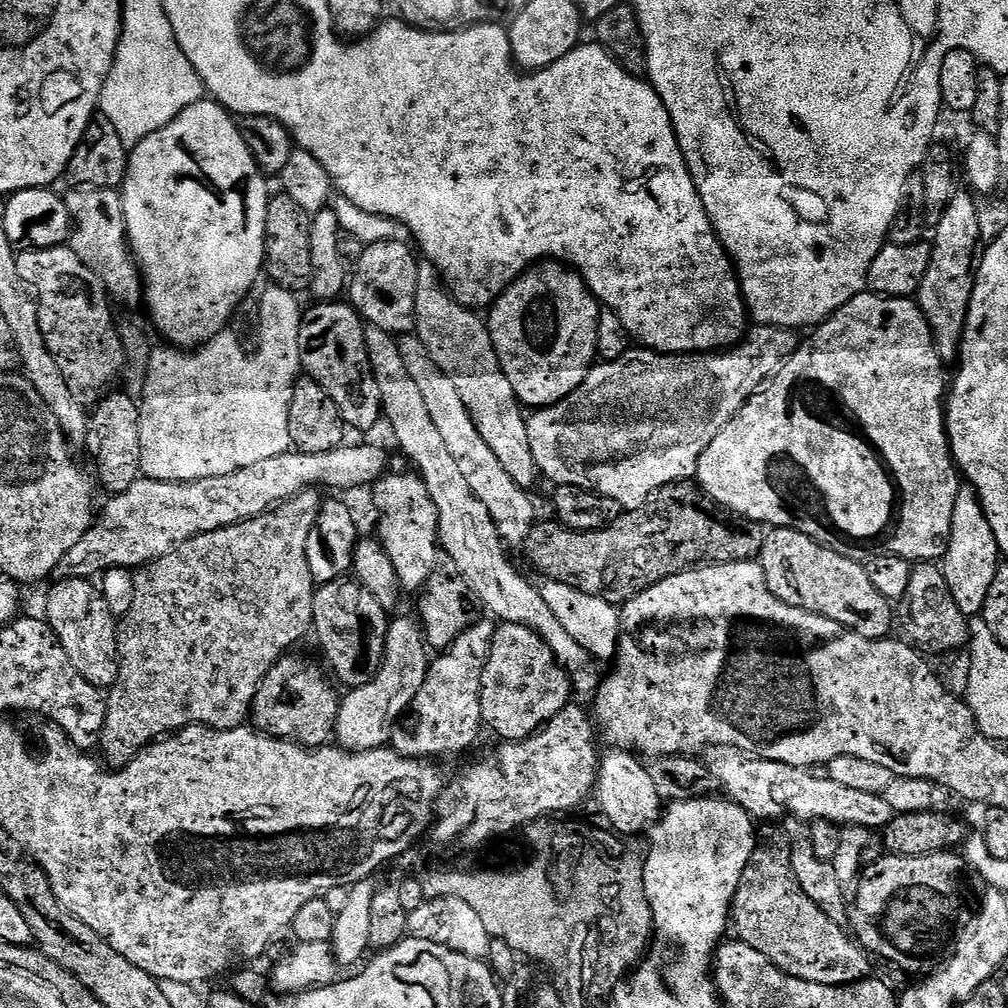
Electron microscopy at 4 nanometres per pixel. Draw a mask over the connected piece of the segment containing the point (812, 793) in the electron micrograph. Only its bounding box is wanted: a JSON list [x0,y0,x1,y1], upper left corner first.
[702,746,894,832]

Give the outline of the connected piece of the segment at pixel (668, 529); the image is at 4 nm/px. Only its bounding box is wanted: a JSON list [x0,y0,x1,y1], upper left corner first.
[522,482,752,606]

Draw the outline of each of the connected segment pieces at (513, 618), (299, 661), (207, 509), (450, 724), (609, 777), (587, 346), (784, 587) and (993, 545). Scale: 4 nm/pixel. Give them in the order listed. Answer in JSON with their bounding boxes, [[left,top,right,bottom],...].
[[364,326,602,697],[251,655,341,749],[55,442,380,580],[398,619,496,758],[594,750,662,838],[486,262,601,410],[758,527,894,640],[942,486,1001,618]]

